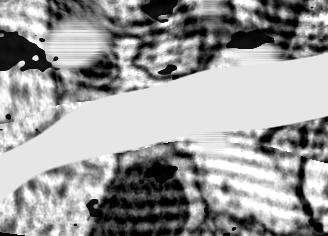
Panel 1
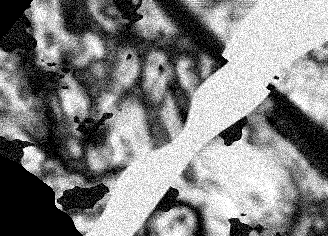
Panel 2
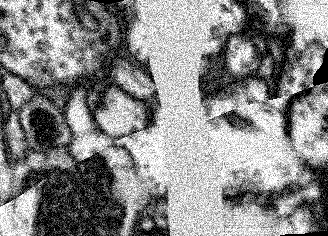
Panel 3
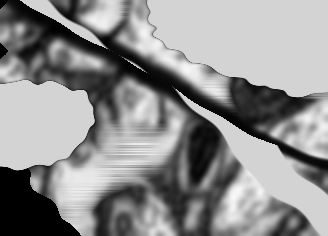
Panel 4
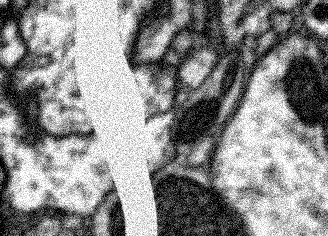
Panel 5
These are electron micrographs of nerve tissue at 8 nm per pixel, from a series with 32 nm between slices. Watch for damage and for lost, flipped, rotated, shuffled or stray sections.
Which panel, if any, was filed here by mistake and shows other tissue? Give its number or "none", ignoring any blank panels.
none

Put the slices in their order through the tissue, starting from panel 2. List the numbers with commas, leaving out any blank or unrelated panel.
2, 3, 4, 1, 5

